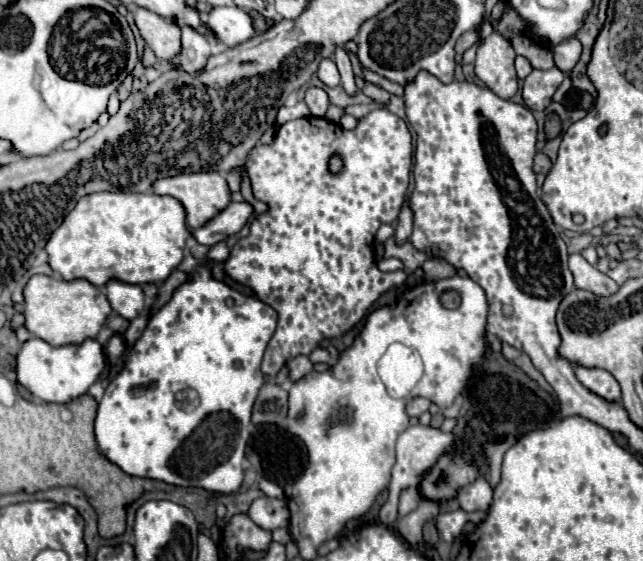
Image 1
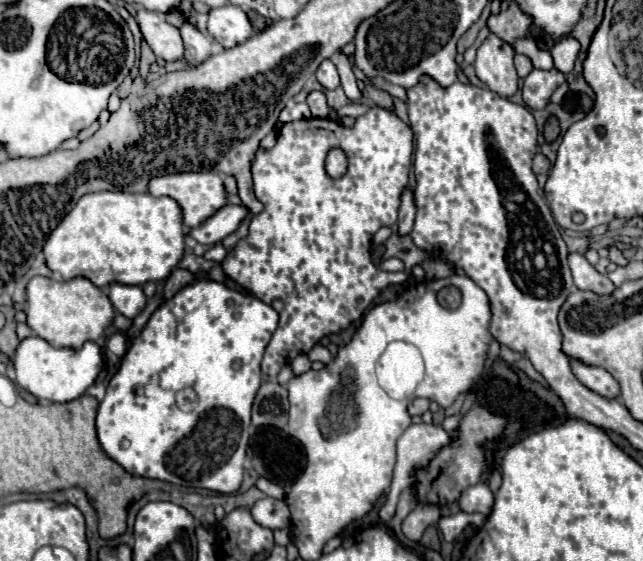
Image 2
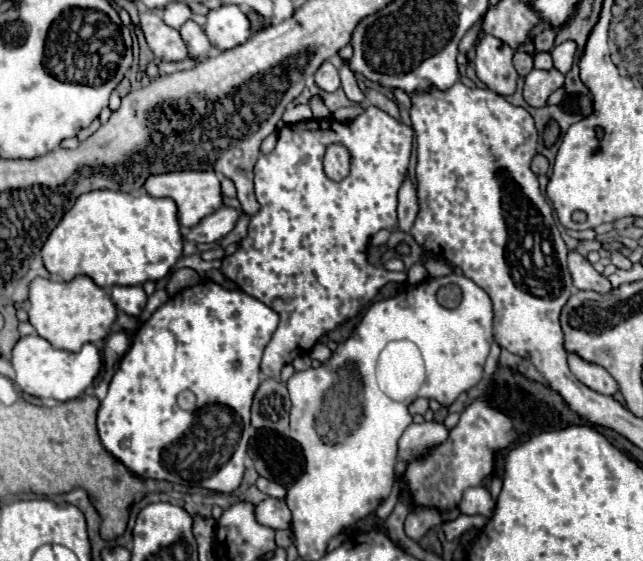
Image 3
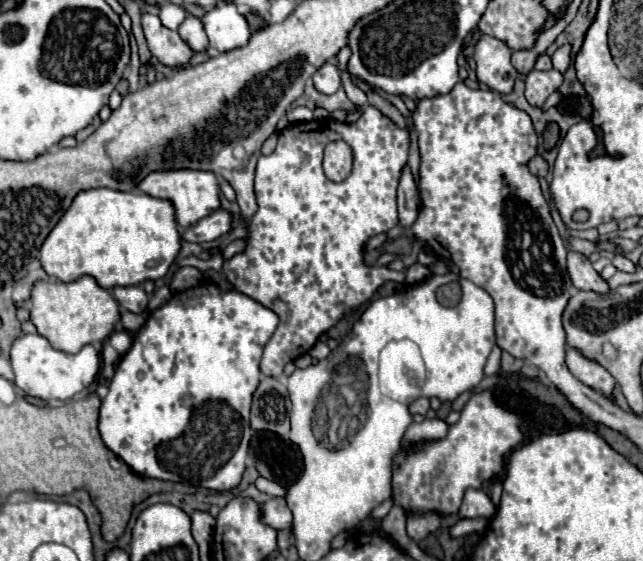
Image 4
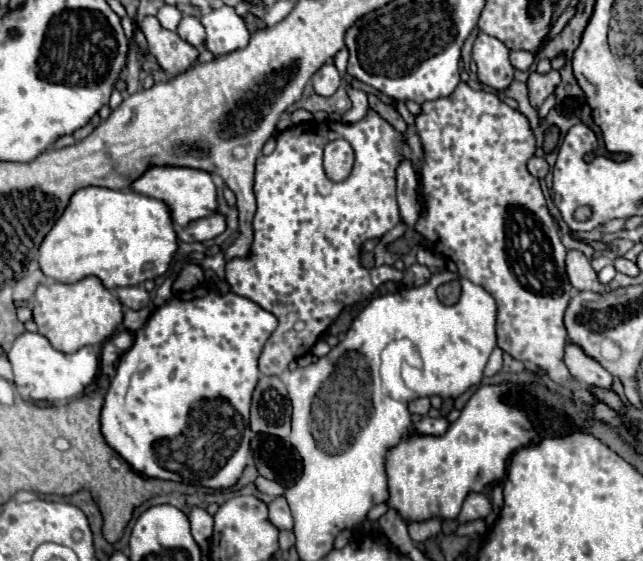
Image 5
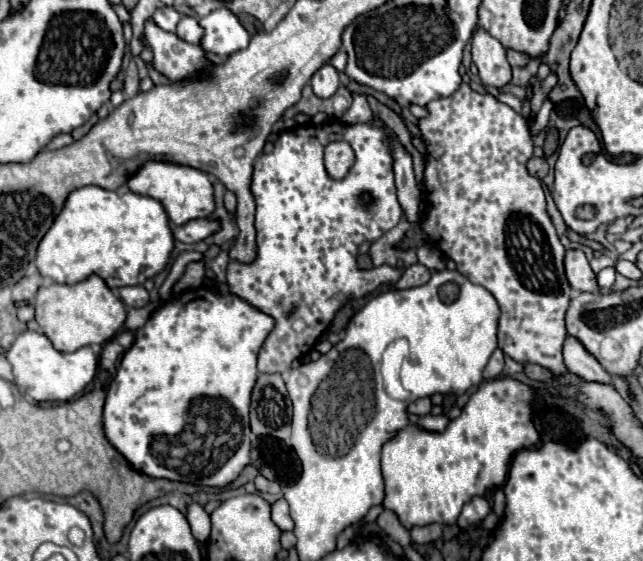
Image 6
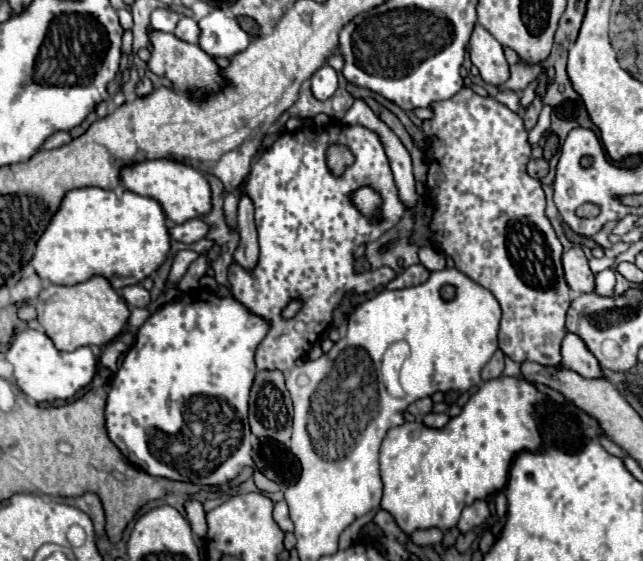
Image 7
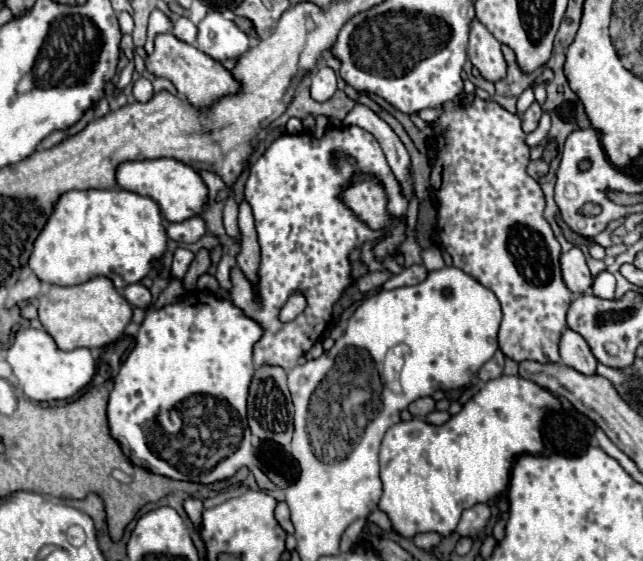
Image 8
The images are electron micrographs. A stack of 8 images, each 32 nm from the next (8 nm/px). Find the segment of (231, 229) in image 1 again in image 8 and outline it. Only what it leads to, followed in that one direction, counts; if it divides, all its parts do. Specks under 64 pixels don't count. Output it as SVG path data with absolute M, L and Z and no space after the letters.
M192 216L184 222L172 222L166 226L166 234L176 242L198 242L206 234L206 222L202 216Z

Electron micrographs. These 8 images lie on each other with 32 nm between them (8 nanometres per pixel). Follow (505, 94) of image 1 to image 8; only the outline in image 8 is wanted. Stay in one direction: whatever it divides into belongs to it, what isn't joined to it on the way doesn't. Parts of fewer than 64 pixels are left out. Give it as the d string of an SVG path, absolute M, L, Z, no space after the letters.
M474 18L470 24L468 58L472 66L476 66L480 74L490 82L496 82L506 76L506 62L500 50L500 42L488 32L488 28L478 18Z

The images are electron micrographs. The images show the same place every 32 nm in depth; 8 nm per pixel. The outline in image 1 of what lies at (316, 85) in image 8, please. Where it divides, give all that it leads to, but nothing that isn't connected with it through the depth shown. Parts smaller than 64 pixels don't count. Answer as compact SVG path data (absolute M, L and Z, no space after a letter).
M322 60L320 62L320 68L318 68L318 78L328 86L328 88L334 88L334 86L338 86L340 84L340 74L338 74L338 70L336 70L336 64L332 62L332 60Z

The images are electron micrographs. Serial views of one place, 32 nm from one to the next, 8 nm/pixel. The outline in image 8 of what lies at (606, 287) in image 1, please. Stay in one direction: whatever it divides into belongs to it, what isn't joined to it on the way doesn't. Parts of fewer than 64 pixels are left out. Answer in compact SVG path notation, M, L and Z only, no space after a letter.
M572 248L570 252L564 252L560 256L560 270L562 270L562 280L570 292L590 290L592 276L586 266L584 254L578 248Z

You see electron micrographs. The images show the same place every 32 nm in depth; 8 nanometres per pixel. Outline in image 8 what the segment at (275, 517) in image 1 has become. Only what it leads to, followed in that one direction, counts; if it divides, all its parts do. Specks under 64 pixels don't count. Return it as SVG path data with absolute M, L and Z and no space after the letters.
M280 502L280 504L276 506L276 520L278 520L278 524L280 524L288 534L294 534L294 526L292 526L292 522L290 522L290 508L288 508L286 502Z

